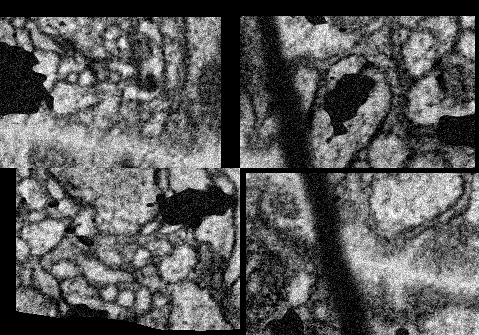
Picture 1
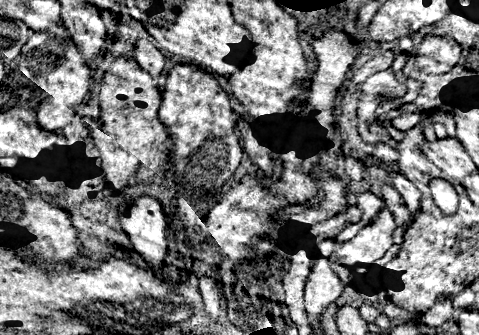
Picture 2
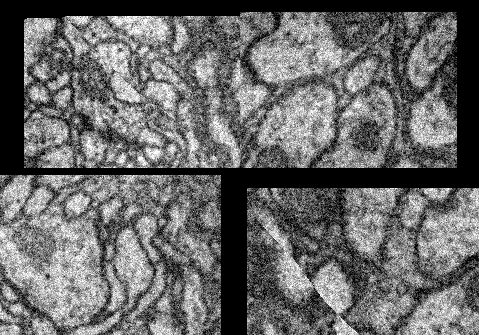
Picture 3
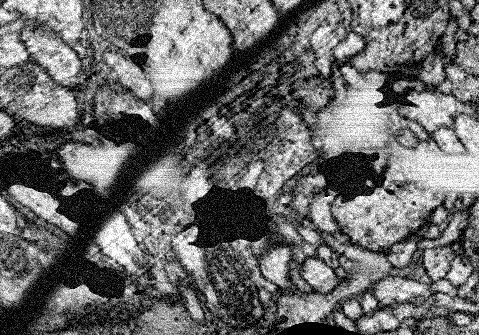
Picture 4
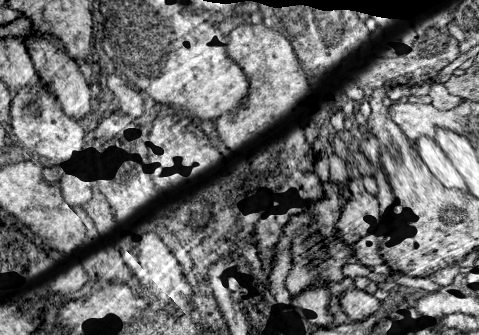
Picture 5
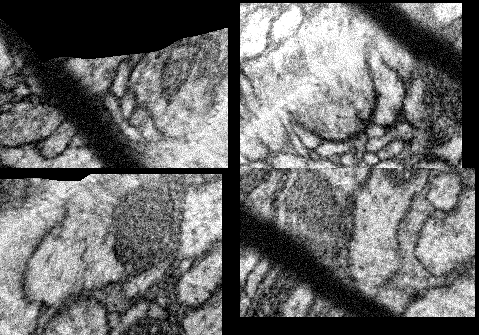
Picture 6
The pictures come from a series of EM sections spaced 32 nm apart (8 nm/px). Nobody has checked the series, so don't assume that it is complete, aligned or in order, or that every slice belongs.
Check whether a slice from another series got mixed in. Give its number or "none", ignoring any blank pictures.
none

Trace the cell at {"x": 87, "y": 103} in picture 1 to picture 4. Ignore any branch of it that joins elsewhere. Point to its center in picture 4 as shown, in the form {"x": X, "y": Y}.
{"x": 429, "y": 110}

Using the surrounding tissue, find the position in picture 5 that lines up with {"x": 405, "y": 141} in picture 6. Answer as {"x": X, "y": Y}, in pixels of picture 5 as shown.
{"x": 351, "y": 276}

